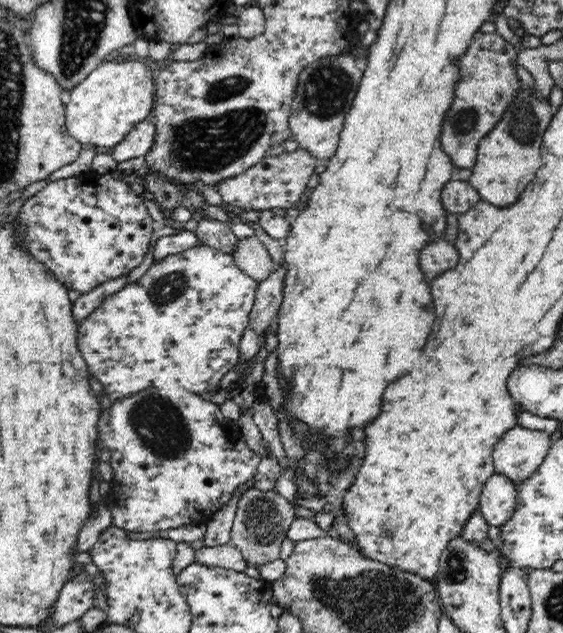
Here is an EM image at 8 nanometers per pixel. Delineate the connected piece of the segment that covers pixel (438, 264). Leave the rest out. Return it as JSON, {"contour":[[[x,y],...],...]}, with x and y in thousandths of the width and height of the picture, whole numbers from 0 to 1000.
{"contour":[[[789,378],[760,382],[757,392],[746,392],[744,420],[757,439],[774,439],[789,427],[808,423],[815,414],[813,397],[801,382]]]}

